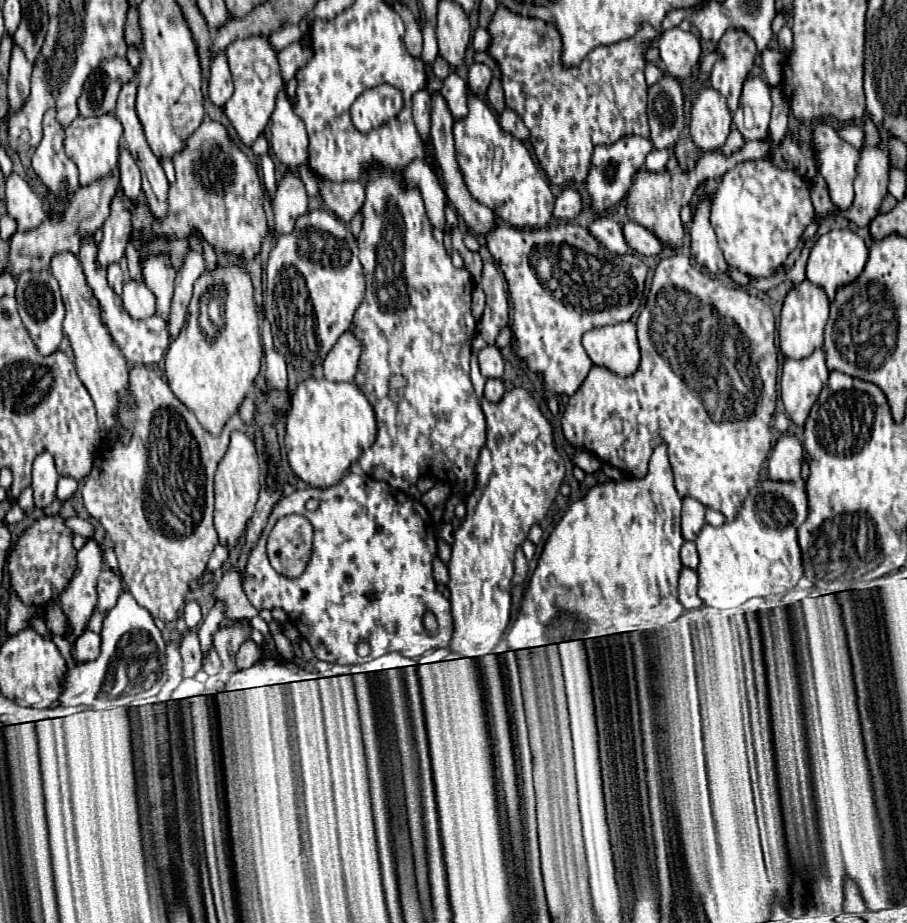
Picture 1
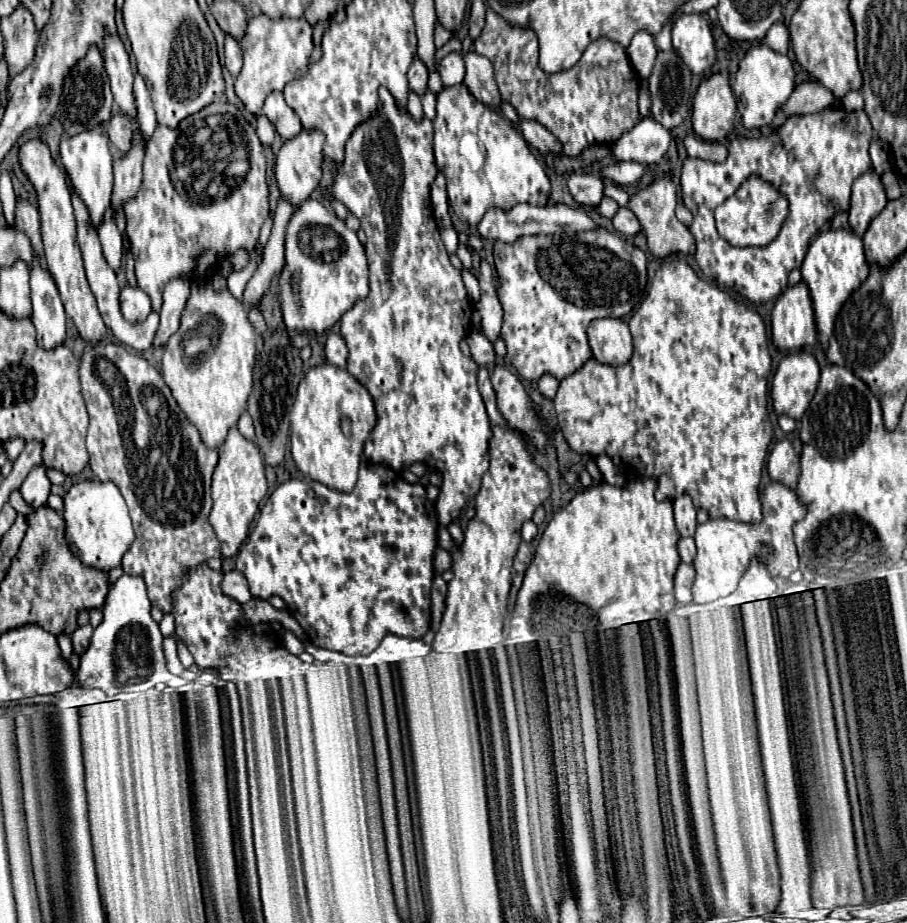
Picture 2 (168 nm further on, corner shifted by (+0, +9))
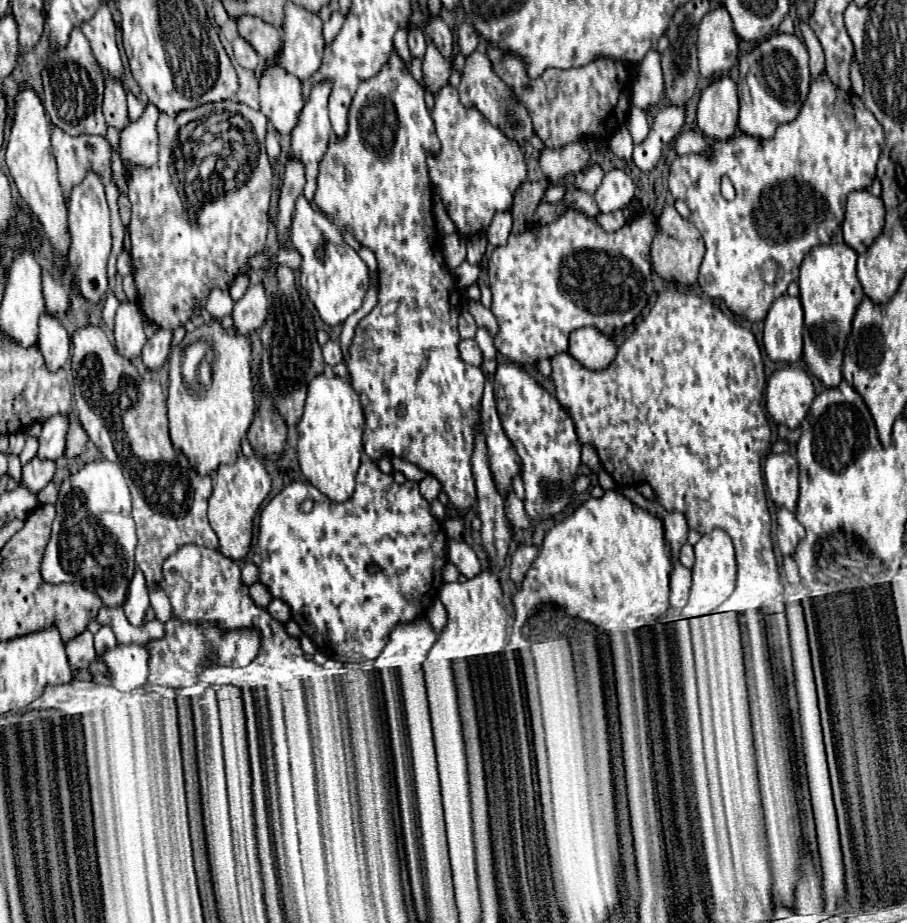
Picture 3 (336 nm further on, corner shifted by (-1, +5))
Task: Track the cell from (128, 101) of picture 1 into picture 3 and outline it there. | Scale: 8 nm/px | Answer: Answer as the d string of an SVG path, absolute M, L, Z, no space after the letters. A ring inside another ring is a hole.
M102 4L98 12L92 16L90 22L82 24L82 32L88 38L94 58L98 60L100 68L110 78L124 78L124 66L120 60L120 52L114 40L116 24L112 20L112 12L108 4Z

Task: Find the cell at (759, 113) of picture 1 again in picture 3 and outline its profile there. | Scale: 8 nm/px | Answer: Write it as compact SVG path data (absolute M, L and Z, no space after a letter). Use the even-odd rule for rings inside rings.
M774 34L762 40L752 52L740 58L738 92L748 92L750 100L742 98L740 104L740 128L756 138L772 138L776 128L784 122L792 122L810 88L808 52L806 46L792 34Z

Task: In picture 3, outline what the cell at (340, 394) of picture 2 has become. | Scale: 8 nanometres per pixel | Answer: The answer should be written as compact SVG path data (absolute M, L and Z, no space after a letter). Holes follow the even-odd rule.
M318 374L308 384L304 416L296 430L298 430L298 462L308 482L334 502L344 502L352 498L356 486L356 472L364 450L362 448L364 408L360 406L360 396L354 392L350 382L344 382L338 376Z

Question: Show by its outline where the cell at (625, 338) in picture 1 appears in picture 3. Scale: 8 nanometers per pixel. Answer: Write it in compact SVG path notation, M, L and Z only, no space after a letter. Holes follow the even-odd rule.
M584 326L570 336L568 352L590 370L606 370L612 364L612 358L616 358L616 350L614 338L594 326Z

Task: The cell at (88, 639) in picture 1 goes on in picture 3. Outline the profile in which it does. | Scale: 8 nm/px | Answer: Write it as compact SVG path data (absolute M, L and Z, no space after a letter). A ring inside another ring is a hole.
M82 632L80 636L66 642L66 654L72 668L86 670L92 660L96 660L96 650L92 642L92 632Z

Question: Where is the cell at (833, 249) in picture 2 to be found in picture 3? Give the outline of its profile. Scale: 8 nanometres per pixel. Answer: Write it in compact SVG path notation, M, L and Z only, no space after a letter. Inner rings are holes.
M844 242L814 246L800 268L800 302L804 308L804 360L810 372L824 386L838 386L842 380L842 350L854 312L864 296L856 276L858 254Z

